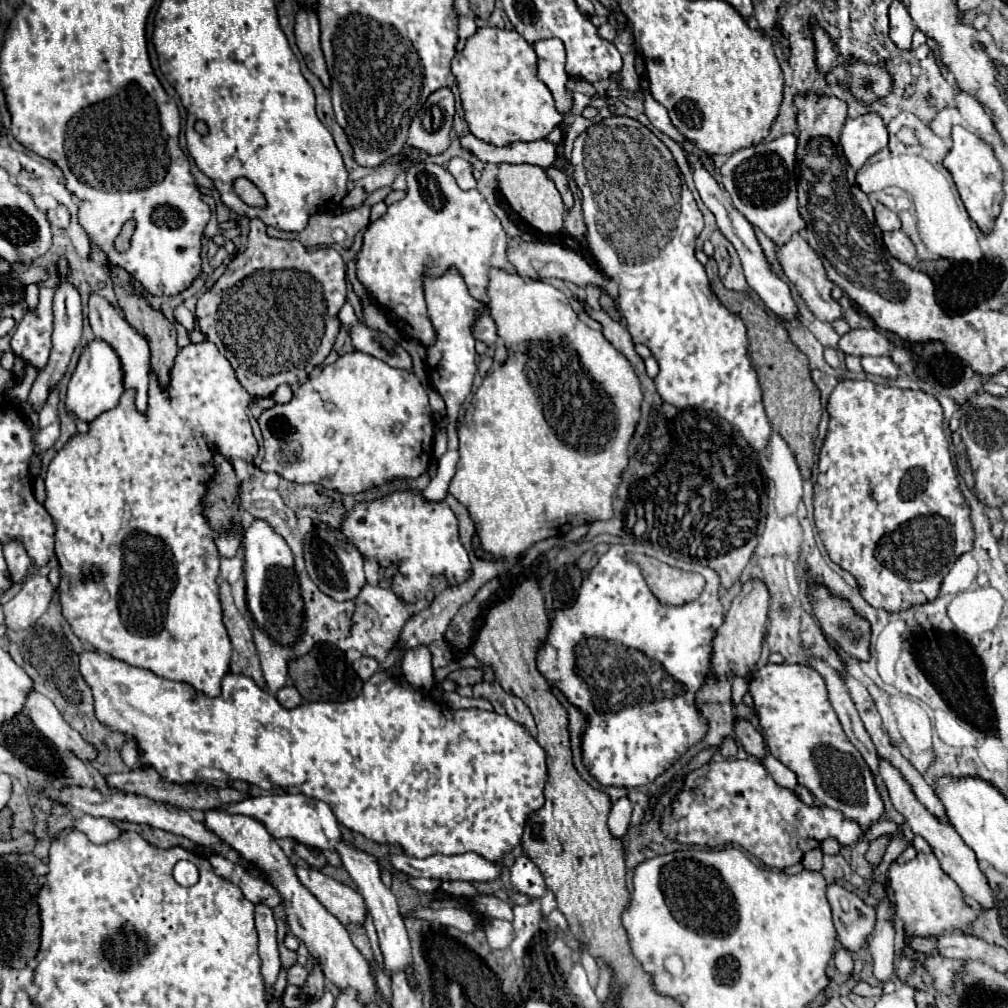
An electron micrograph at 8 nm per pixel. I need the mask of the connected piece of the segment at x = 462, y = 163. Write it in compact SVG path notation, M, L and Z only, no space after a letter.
M452 158L448 162L448 172L456 178L456 184L462 190L472 190L476 188L476 178L472 176L472 164L464 158Z

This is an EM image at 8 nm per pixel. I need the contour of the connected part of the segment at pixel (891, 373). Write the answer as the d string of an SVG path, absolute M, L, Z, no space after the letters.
M864 356L862 368L868 374L876 374L876 376L882 376L882 378L888 378L888 380L896 380L898 374L900 374L900 368L888 356L876 356L876 358Z

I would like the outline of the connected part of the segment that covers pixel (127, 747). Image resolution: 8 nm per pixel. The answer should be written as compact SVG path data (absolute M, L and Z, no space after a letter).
M126 738L126 742L120 748L120 756L128 768L134 768L136 764L140 764L140 750L134 738Z

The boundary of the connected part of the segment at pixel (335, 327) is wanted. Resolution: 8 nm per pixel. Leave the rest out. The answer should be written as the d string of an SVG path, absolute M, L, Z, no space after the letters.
M252 218L250 220L250 234L248 234L248 246L244 252L236 254L236 258L232 258L232 262L228 264L226 272L216 280L216 284L206 290L202 296L198 296L196 302L196 322L200 326L200 332L206 336L208 342L216 344L216 348L220 350L220 354L232 364L238 382L244 386L244 390L250 394L252 400L262 400L268 398L280 384L298 384L304 382L308 378L308 374L320 366L324 362L324 358L330 354L336 336L340 332L340 320L338 320L338 312L342 308L342 304L346 302L346 268L342 262L342 256L334 250L334 248L316 248L316 250L306 250L300 242L296 240L276 240L270 238L266 234L266 224L260 218Z

